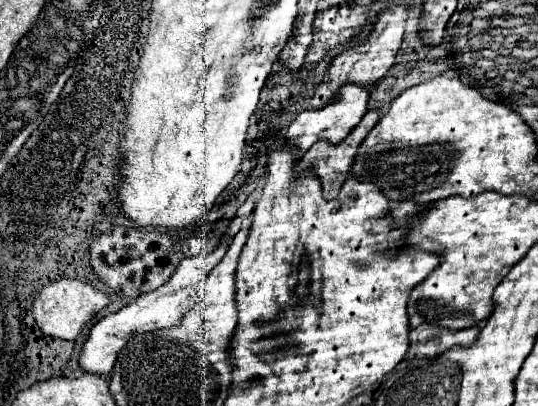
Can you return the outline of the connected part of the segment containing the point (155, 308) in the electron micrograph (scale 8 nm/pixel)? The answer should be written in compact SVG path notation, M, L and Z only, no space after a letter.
M248 198L236 212L236 218L234 222L230 224L228 232L224 234L224 242L210 254L204 254L204 256L192 256L192 258L184 258L180 262L180 266L174 270L174 274L170 276L170 280L152 290L152 292L146 292L142 294L140 298L132 300L130 304L126 304L124 308L120 308L118 312L114 314L108 314L104 316L102 320L98 320L90 332L88 332L88 338L82 346L82 352L80 352L80 360L78 360L78 366L84 370L84 372L90 372L90 374L98 374L98 376L108 376L112 372L112 366L116 362L116 354L124 348L124 344L138 332L152 332L152 330L158 330L158 328L170 328L170 326L176 326L182 316L194 306L196 302L196 286L200 282L204 282L204 278L208 276L208 272L214 270L214 266L222 260L232 236L240 230L240 216L246 216L254 210L254 200Z

